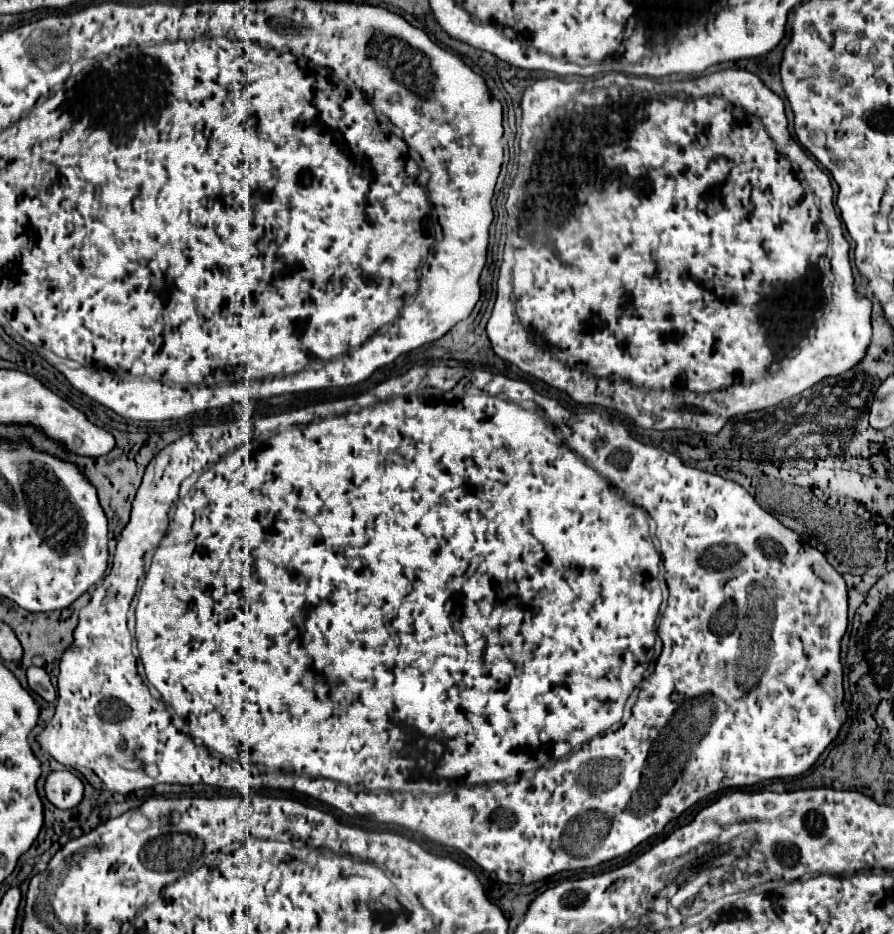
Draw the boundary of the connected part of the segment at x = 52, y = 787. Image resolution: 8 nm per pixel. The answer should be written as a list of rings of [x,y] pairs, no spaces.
[[[58,770],[52,772],[46,778],[46,798],[60,810],[68,810],[80,804],[82,794],[84,794],[84,786],[80,782],[80,778],[76,778],[70,770]]]

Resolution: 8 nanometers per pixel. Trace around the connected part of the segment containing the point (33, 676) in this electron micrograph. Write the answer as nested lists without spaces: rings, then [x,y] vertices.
[[[30,666],[30,668],[26,670],[26,680],[28,680],[30,690],[36,692],[38,696],[42,696],[46,702],[54,702],[54,700],[56,700],[56,690],[54,690],[54,686],[50,684],[50,676],[46,674],[44,668]]]

